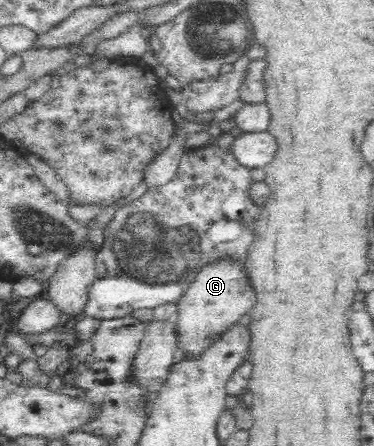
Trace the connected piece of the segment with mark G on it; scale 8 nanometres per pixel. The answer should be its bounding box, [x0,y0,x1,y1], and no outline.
[176,255,257,356]

